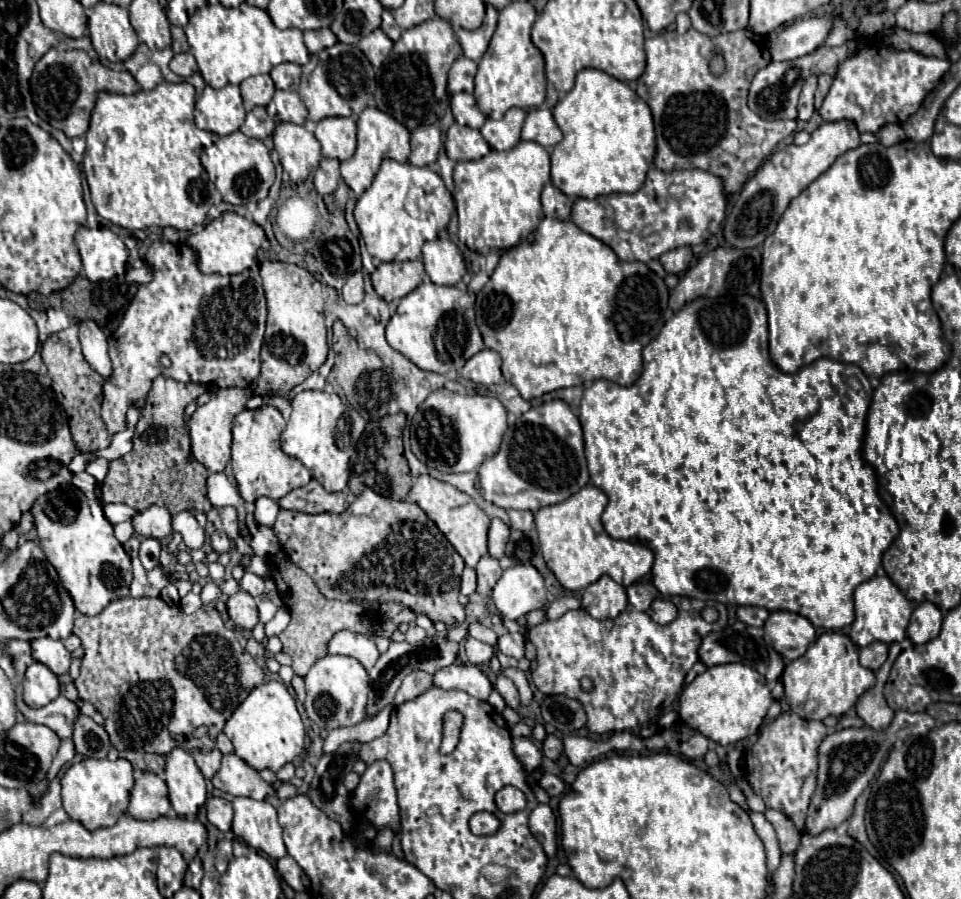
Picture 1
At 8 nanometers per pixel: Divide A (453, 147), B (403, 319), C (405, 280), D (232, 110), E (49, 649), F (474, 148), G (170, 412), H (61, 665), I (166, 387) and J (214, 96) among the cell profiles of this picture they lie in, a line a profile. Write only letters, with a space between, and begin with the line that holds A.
A F
B
C
D J
E H
G I

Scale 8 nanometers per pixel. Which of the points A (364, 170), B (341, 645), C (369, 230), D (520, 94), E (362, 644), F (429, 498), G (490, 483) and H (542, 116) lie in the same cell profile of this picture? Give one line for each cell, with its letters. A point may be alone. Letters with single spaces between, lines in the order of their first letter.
A
B E
C
D
F
G
H

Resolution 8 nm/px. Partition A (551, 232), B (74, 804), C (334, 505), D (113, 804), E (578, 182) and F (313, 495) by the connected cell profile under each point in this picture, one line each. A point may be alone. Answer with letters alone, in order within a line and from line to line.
A
B D
C F
E

